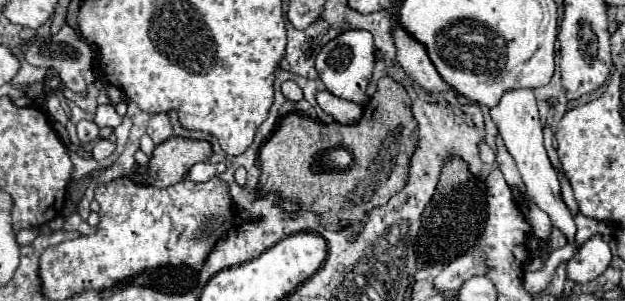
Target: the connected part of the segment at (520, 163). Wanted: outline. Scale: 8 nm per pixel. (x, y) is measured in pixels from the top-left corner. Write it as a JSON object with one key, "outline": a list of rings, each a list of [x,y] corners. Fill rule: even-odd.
{"outline":[[[531,89],[505,91],[499,105],[493,107],[489,111],[489,115],[491,115],[493,123],[497,125],[499,135],[503,137],[505,147],[507,147],[509,155],[513,157],[513,161],[515,161],[515,165],[517,165],[523,181],[525,181],[529,197],[539,205],[539,209],[543,209],[551,217],[553,225],[563,231],[563,235],[569,239],[569,243],[573,243],[575,221],[573,221],[571,211],[563,203],[557,173],[551,167],[551,161],[549,161],[547,151],[543,147],[543,133],[541,133],[543,127],[541,127],[541,121],[539,121],[539,109],[537,109],[537,99],[535,99],[533,91]]]}

